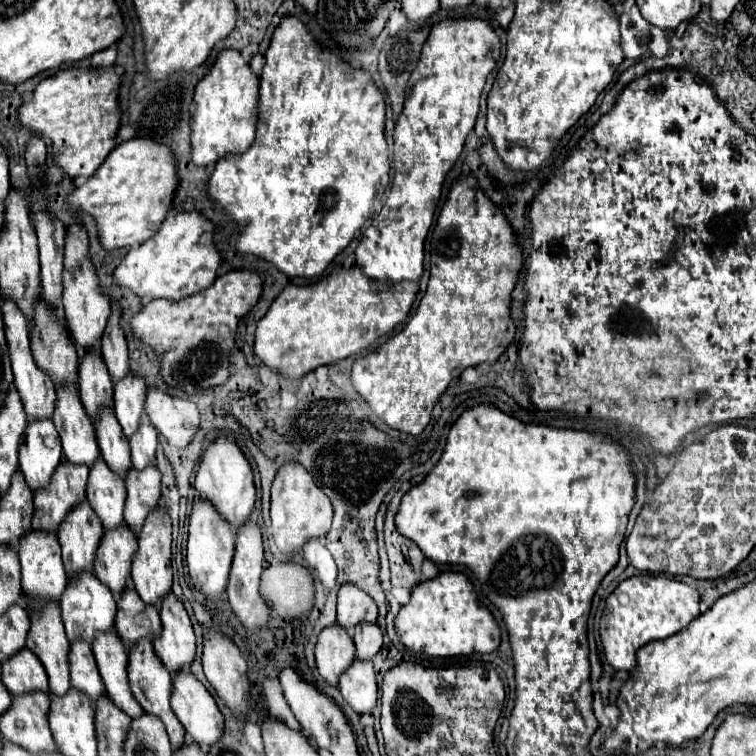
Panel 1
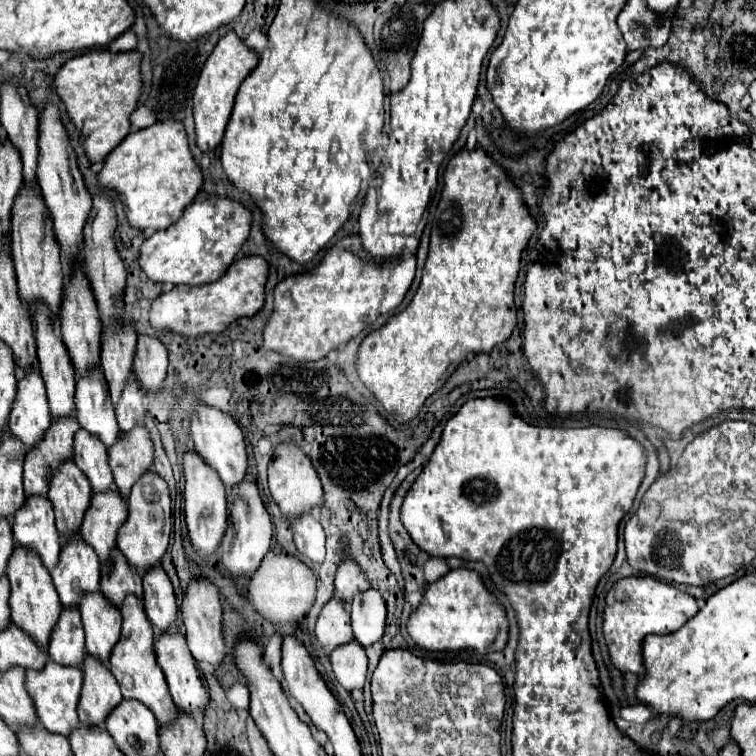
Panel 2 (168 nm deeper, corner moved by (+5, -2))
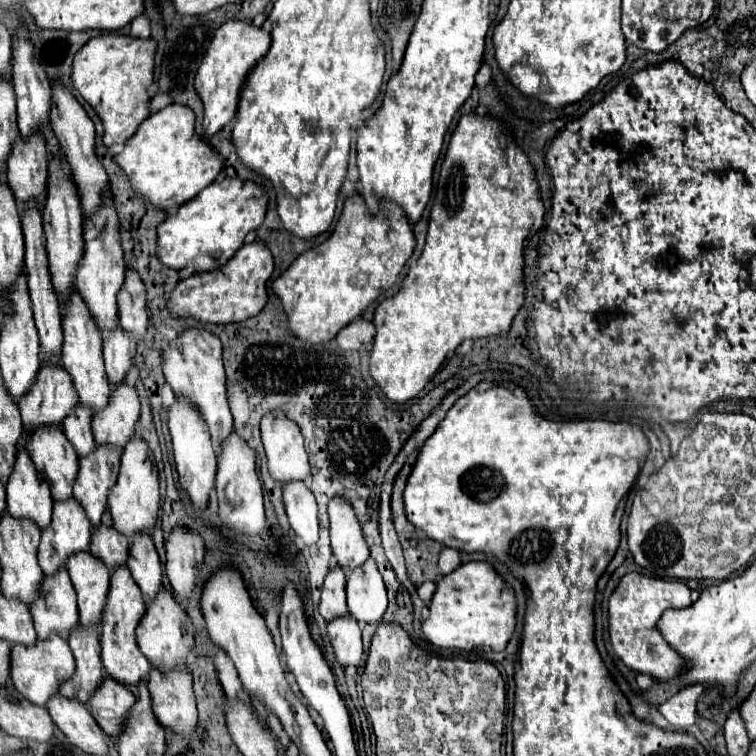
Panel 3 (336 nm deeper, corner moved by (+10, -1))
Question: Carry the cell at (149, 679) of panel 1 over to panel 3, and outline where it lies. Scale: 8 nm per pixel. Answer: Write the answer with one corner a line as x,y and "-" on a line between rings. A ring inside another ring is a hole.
116,566
116,570
112,570
110,576
110,590
102,612
104,618
102,618
102,632
100,632
100,646
102,646
100,658
106,674
122,684
128,684
130,688
134,688
140,680
146,680
150,674
150,662
138,650
136,634
134,634
140,618
144,616
144,610
146,610
144,596
140,594
140,588
136,586
128,566

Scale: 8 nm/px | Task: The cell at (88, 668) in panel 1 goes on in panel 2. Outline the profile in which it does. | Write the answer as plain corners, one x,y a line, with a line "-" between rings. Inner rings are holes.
77,609
69,611
69,615
61,611
61,619
57,621
57,627
53,629
53,635
51,635
49,655
59,665
83,669
87,649
85,649
81,617

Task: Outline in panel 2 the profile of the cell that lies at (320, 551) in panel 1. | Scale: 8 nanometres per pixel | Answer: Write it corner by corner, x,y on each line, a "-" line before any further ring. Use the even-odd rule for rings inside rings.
301,515
301,519
293,523
293,539
297,551
305,555
309,561
325,561
325,533
315,515

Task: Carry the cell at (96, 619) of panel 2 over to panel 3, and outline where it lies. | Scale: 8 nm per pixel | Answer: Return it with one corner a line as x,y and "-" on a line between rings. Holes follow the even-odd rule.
76,552
68,558
66,570
78,594
80,624
100,628
102,608
110,586
110,568
90,552

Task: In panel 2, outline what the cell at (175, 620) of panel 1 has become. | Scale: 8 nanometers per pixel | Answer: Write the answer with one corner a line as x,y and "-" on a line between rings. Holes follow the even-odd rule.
157,567
157,571
149,571
149,575
143,577
143,589
145,589
145,613
153,627
157,627
159,633
167,633
173,627
173,621
177,621
177,601
173,593
173,585
165,571

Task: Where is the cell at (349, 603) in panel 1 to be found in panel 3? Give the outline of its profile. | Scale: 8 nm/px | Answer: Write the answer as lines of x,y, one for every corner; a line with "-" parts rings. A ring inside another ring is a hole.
334,496
328,502
328,516
332,552
336,556
336,562
346,572
352,572
370,554
362,534
362,526
352,510
352,504
344,496

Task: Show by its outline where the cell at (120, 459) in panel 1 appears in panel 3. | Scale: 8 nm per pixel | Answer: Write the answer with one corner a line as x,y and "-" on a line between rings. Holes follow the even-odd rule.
76,290
68,298
68,306
64,308
62,332
64,332
62,364
68,370
68,374
72,376
72,382
78,390
78,400
84,402
86,406
90,406
92,412
98,412
108,404
108,396
110,396
110,386
108,386
104,360
102,360
102,336
96,326
96,320
92,318
88,306
84,306
80,292
76,292

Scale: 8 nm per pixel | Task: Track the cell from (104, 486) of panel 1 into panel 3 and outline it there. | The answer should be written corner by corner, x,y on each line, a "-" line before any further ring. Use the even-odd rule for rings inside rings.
84,404
74,406
72,414
68,414
68,418
64,418
62,422
68,440
72,442
72,446
80,456
90,454
94,450
94,434
90,422
92,422
92,410
88,410
88,406

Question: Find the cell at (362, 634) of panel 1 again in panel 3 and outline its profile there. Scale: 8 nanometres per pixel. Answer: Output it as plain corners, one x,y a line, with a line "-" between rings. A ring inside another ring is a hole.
368,558
362,566
350,572
346,582
348,610
364,626
378,622
386,612
386,586
376,568
374,558

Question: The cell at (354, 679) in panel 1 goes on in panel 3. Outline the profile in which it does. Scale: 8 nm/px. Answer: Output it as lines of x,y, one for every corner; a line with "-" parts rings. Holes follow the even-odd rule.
352,614
336,616
328,624
328,634
334,646
336,660
342,666
348,666
348,664
358,666
362,660
362,630
356,618
352,618

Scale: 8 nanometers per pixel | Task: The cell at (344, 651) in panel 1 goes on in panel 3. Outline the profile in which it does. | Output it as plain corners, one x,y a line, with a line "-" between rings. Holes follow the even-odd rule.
336,564
328,570
324,588
322,588
322,600
320,600
320,614
330,622
334,616
346,614
346,572

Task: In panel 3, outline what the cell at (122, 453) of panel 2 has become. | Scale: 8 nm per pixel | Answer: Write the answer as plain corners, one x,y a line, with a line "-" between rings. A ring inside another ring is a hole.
122,382
122,386
114,386
108,404
104,410
100,410
92,418
92,432
98,444
116,444
116,446
126,446
128,438
134,436
136,432
136,422
140,418
140,402
138,402
138,392
134,386
128,386

